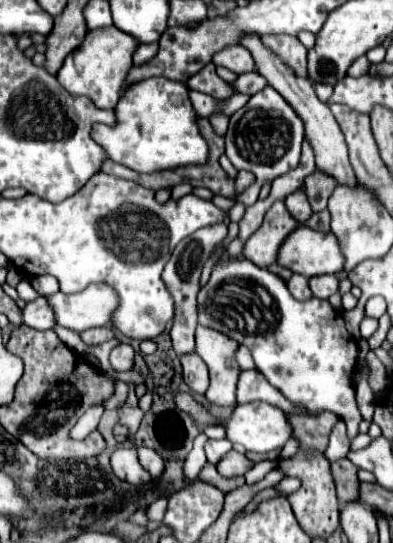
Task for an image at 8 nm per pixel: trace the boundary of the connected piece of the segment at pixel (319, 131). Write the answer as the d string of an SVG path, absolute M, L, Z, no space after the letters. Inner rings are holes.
M244 36L242 46L246 46L254 60L256 60L256 68L258 72L268 80L268 84L278 90L290 104L292 108L296 110L296 114L302 118L304 126L306 126L306 138L312 142L312 148L314 148L314 154L316 154L316 168L322 170L322 172L328 172L330 176L334 176L338 182L342 184L354 184L356 176L354 176L354 170L348 162L348 150L346 150L346 142L344 142L344 136L328 108L328 104L320 102L312 90L312 84L308 78L296 78L290 68L286 68L272 52L268 52L262 42L260 42L260 36Z

